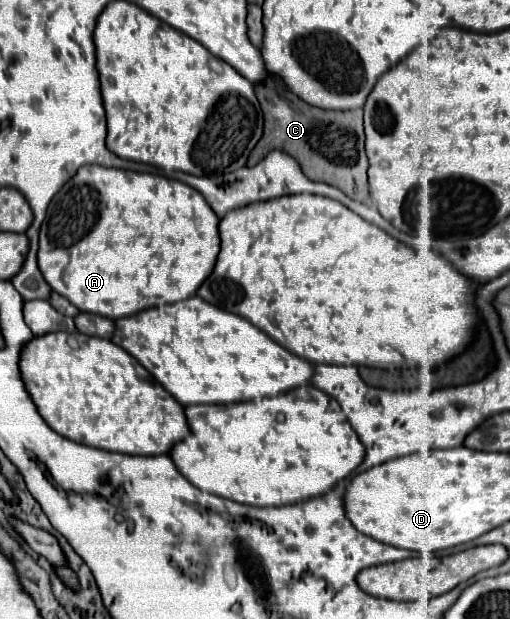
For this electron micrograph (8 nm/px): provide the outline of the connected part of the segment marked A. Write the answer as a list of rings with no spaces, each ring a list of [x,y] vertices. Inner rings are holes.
[[[89,164],[89,166],[81,166],[77,170],[77,174],[51,200],[51,204],[47,208],[47,218],[41,226],[37,258],[39,258],[39,270],[43,272],[43,278],[53,288],[53,292],[59,292],[61,296],[65,296],[81,312],[99,314],[99,316],[105,316],[111,320],[119,320],[119,318],[139,314],[147,308],[155,308],[161,304],[171,304],[171,302],[175,304],[179,300],[195,296],[199,286],[203,284],[203,280],[207,276],[211,276],[211,272],[215,268],[215,260],[219,254],[219,242],[221,242],[219,240],[219,218],[215,216],[215,212],[211,212],[211,208],[207,208],[207,202],[203,200],[203,196],[199,192],[195,192],[195,188],[191,188],[179,180],[169,180],[159,174],[141,174],[141,172],[131,172],[131,170]]]

